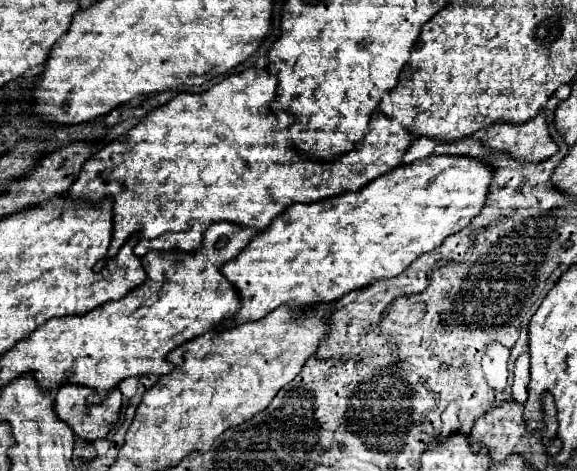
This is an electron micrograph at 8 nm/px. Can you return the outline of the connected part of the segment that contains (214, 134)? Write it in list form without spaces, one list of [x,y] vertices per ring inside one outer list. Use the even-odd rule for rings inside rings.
[[[248,68],[226,76],[206,92],[182,92],[164,106],[154,108],[138,126],[130,128],[118,140],[108,142],[92,156],[92,160],[84,164],[68,194],[76,196],[76,200],[82,196],[92,202],[98,202],[106,194],[114,198],[114,236],[110,242],[112,256],[124,240],[136,236],[136,232],[140,234],[136,256],[144,256],[148,250],[178,248],[190,252],[200,246],[206,228],[222,220],[264,230],[274,216],[294,202],[316,202],[364,188],[368,182],[400,166],[406,150],[414,142],[414,136],[408,128],[404,128],[404,124],[376,112],[370,120],[370,132],[358,148],[352,148],[330,162],[312,160],[296,148],[294,130],[278,130],[278,118],[270,116],[270,106],[278,96],[276,88],[278,80],[268,72],[268,68]],[[122,182],[126,184],[124,190],[120,188]]]

